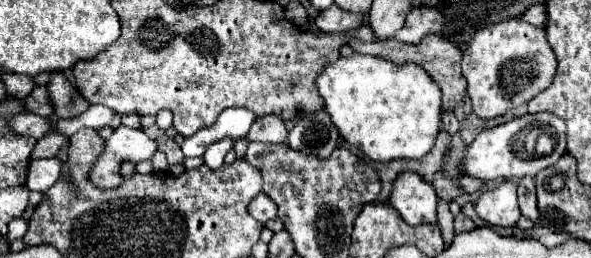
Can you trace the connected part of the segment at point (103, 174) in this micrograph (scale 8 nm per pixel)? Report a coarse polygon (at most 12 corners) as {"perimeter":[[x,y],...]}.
{"perimeter":[[120,126],[104,142],[88,182],[102,190],[122,184],[120,166],[150,160],[156,142]]}

